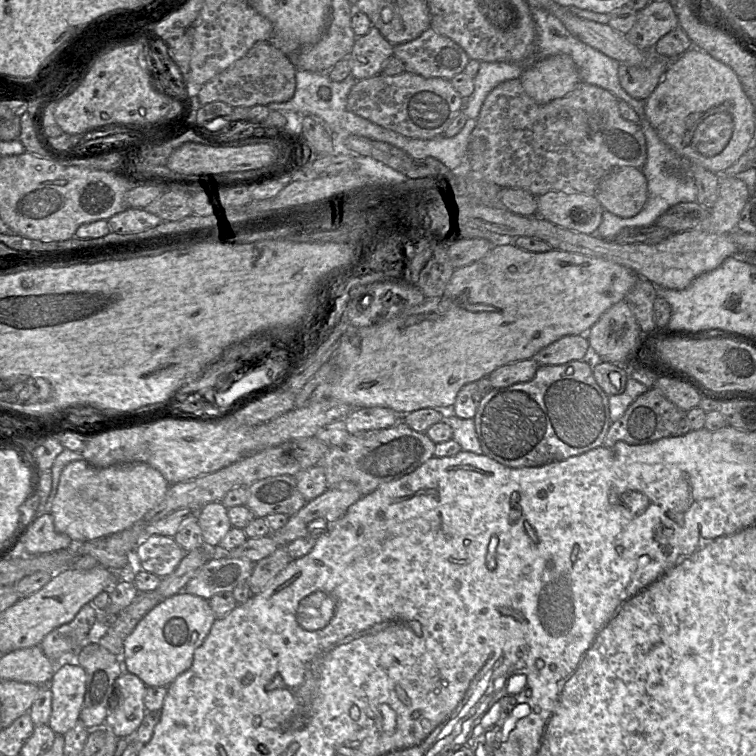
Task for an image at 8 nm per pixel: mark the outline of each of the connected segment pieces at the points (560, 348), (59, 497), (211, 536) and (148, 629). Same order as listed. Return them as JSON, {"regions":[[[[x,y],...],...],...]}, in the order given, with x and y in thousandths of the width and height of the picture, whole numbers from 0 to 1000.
{"regions":[[[[753,443],[714,463],[704,474],[713,484],[742,483],[753,478],[770,478],[779,463],[778,446]]],[[[112,608],[93,611],[79,628],[66,677],[73,701],[89,708],[95,718],[111,718],[161,704],[201,675],[218,656],[224,643],[216,628],[196,612],[160,612],[132,619],[119,615]]],[[[291,663],[278,664],[258,677],[258,685],[267,702],[269,721],[275,725],[288,722],[307,694],[302,672]]],[[[239,782],[210,796],[164,848],[164,889],[183,894],[194,909],[221,909],[249,886],[258,860],[275,841],[286,815],[275,794]]]]}

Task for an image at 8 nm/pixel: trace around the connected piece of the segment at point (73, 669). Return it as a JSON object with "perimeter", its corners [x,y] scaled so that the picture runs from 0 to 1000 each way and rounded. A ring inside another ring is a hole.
{"perimeter":[[[99,874],[74,880],[65,910],[69,938],[62,956],[74,972],[85,972],[104,954],[114,913],[114,889]]]}

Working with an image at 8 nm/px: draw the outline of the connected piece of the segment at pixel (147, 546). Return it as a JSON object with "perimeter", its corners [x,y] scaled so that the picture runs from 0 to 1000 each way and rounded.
{"perimeter":[[[213,708],[192,710],[179,729],[184,751],[212,765],[226,759],[246,733],[229,710]]]}

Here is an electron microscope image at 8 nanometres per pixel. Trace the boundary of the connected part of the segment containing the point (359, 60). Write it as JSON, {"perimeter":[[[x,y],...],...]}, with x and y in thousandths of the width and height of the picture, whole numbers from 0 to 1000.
{"perimeter":[[[492,33],[483,46],[471,49],[462,71],[463,99],[472,107],[500,99],[507,83],[520,74],[520,61]]]}

